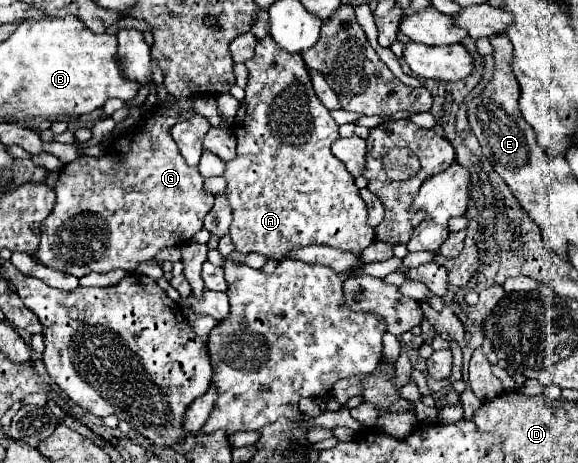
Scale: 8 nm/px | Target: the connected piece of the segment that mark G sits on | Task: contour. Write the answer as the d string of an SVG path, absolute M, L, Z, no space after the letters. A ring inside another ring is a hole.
M157 85L157 103L143 113L131 133L121 135L111 145L111 153L105 153L103 159L81 155L61 169L55 185L57 203L41 225L41 245L35 255L43 265L75 277L83 277L91 271L107 273L113 269L133 273L141 263L161 265L155 259L161 249L181 245L203 229L203 219L211 211L215 199L203 191L205 179L197 167L187 165L171 137L171 127L179 121L191 119L195 111L175 111L169 107L173 101L175 99L167 93L167 89Z

